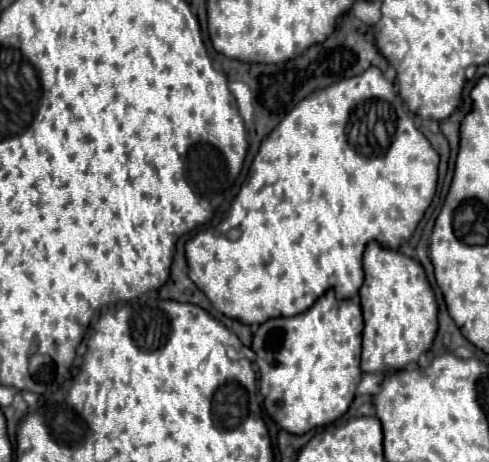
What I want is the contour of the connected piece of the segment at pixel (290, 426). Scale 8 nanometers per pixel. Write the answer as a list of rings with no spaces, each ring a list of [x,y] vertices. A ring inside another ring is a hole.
[[[334,291],[322,295],[306,313],[296,317],[276,317],[258,327],[254,333],[252,349],[260,369],[260,393],[264,395],[266,413],[288,433],[304,435],[314,427],[324,427],[344,415],[354,399],[356,387],[362,379],[360,353],[362,353],[362,309],[358,297],[338,301]]]

